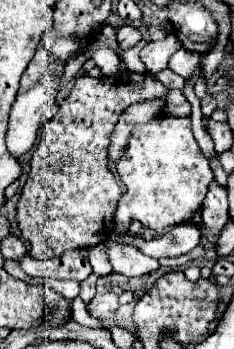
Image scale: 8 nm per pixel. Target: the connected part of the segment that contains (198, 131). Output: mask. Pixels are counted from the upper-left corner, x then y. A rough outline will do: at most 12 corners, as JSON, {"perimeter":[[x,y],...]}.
{"perimeter":[[185,82],[183,94],[191,104],[193,135],[208,161],[218,157],[203,126],[200,101]]}

